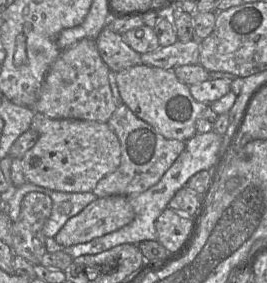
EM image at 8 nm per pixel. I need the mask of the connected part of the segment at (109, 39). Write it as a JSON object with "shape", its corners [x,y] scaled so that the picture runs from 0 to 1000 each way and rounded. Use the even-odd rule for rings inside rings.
{"shape":[[[386,99],[356,138],[367,184],[423,254],[532,226],[528,191],[502,180],[457,134],[408,99]]]}

